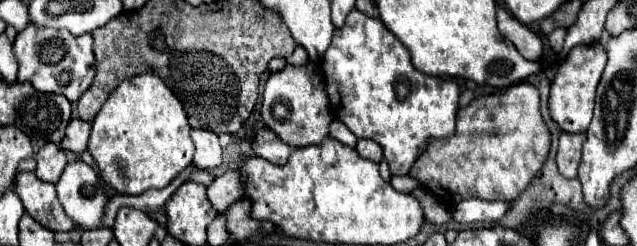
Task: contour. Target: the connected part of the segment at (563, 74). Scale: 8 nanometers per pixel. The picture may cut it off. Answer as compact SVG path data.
M590 44L590 46L574 46L566 60L558 66L558 72L550 86L550 114L552 120L564 130L564 132L586 132L586 126L592 120L592 108L594 108L594 94L596 86L600 82L600 76L606 66L606 50L602 44Z

